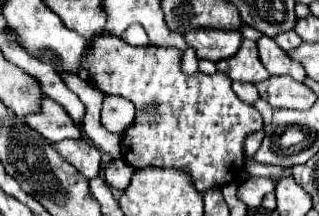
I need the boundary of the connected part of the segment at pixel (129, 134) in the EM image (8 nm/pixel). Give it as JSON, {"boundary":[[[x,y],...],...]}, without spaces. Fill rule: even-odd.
{"boundary":[[[100,34],[90,40],[86,54],[82,56],[82,68],[88,72],[88,80],[106,96],[122,96],[128,98],[136,106],[134,122],[124,130],[122,136],[122,158],[132,168],[144,166],[158,166],[158,168],[180,168],[190,172],[194,186],[200,192],[210,188],[226,186],[240,178],[244,172],[244,138],[256,130],[264,128],[264,120],[254,110],[254,106],[242,102],[234,90],[232,80],[226,78],[222,72],[214,72],[212,76],[204,72],[196,72],[192,76],[184,74],[180,68],[182,50],[178,48],[164,48],[164,46],[132,46],[118,36]],[[148,104],[156,104],[156,112],[146,112]]]}

